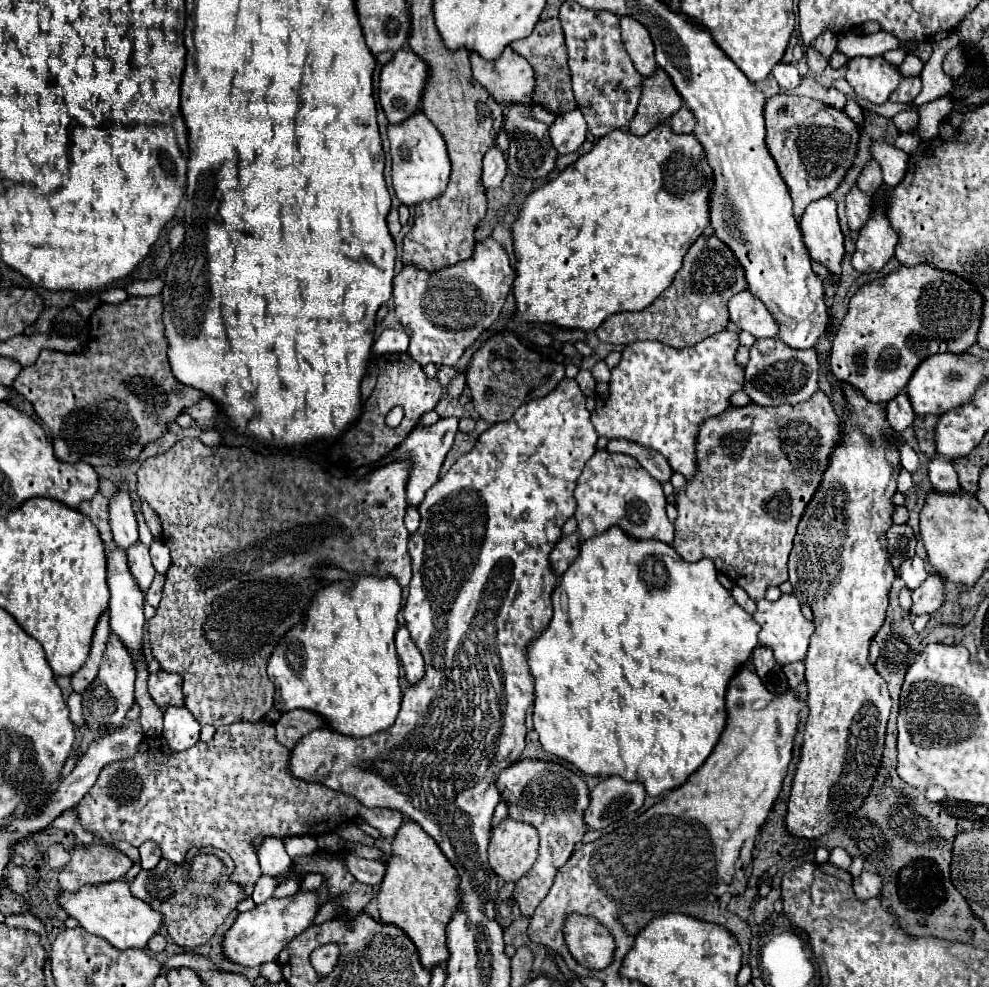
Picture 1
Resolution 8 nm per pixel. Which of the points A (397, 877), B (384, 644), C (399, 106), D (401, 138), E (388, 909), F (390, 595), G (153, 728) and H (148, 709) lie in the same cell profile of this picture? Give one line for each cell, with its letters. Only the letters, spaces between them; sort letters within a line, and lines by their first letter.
A E
B F
C
D
G H

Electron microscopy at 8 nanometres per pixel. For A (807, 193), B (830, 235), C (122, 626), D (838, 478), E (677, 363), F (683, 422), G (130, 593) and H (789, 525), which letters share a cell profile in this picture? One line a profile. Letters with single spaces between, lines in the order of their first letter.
A
B
C G
D
E F
H

